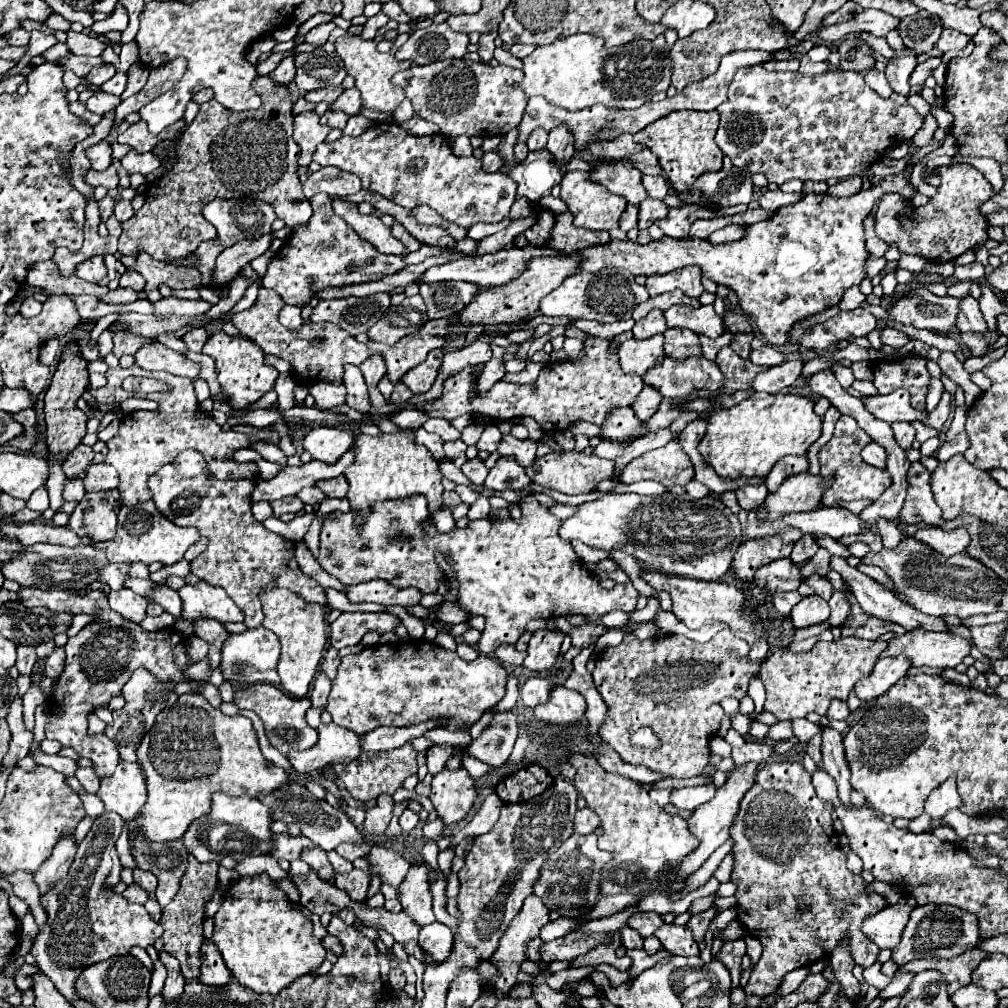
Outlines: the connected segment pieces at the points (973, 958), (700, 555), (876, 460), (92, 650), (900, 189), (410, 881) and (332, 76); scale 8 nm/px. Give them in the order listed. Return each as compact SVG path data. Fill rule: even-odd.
M970 949L964 955L952 957L952 959L936 959L936 957L928 957L928 959L916 959L912 963L906 963L898 973L920 973L926 969L938 969L944 973L946 981L948 981L948 993L954 995L956 989L966 987L972 981L972 971L980 965L980 961L988 959L990 955L980 951L980 949Z
M606 493L594 503L584 503L578 507L578 513L572 519L566 519L560 527L560 535L568 541L578 539L586 545L598 547L598 549L622 549L630 555L636 555L638 563L644 563L648 569L664 571L670 575L680 577L692 577L700 581L718 581L732 563L732 555L738 549L742 541L742 529L738 517L720 501L706 497L706 499L692 499L690 495L656 495L656 497L644 497L636 493L622 493L612 495Z
M868 443L868 445L862 449L862 459L864 459L868 465L874 465L874 467L884 469L884 463L886 463L884 447L880 447L878 443Z
M20 589L22 603L28 607L48 607L50 611L62 613L90 613L98 615L100 621L94 621L86 625L76 637L68 639L64 645L66 651L66 663L64 671L58 677L58 685L50 695L50 701L54 705L52 717L46 723L46 739L56 739L64 747L72 747L80 757L88 757L94 761L94 769L100 777L112 775L120 755L116 749L116 743L104 735L88 737L88 715L94 713L98 707L108 707L110 699L122 693L122 687L130 679L132 671L138 667L144 667L152 671L158 679L172 679L176 683L182 681L182 669L188 667L192 661L186 653L186 641L184 637L174 629L164 631L144 631L138 623L132 623L124 619L122 615L116 615L108 607L106 595L102 591L90 591L84 597L74 595L70 591L40 591L40 589Z
M900 171L898 175L888 175L880 179L876 185L872 185L866 191L860 191L852 197L830 197L828 193L812 193L804 195L798 203L782 207L776 211L776 215L768 221L754 223L748 227L748 233L744 239L734 241L734 243L724 243L724 245L712 245L710 241L702 239L672 239L672 237L662 237L660 241L650 241L648 245L640 245L634 241L610 241L606 245L594 245L588 249L578 251L580 271L600 271L606 267L614 269L626 269L634 277L636 275L664 275L670 271L676 271L686 265L698 265L702 275L712 279L718 285L726 285L738 295L738 303L746 315L750 315L764 339L772 345L786 345L790 339L790 331L796 321L802 321L806 317L818 315L834 305L840 303L844 291L852 285L862 283L866 279L866 259L868 251L864 247L864 219L870 215L874 201L878 201L886 193L900 193L906 199L912 199L916 195L916 187L910 183L910 175Z
M412 863L408 875L400 883L396 891L404 913L408 913L420 927L434 923L436 917L432 913L432 895L430 895L430 877L428 877L428 865Z
M324 49L296 55L294 65L296 65L294 83L304 93L328 85L340 85L346 77L342 59L336 53L326 53Z

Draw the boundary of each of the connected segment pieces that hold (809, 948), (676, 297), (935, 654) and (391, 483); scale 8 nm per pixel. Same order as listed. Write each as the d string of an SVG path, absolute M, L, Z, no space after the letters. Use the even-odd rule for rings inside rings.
M768 763L758 771L752 791L748 791L742 799L730 837L736 841L732 849L732 881L738 885L738 921L744 925L746 933L760 939L764 947L762 957L744 987L746 995L772 995L786 973L824 959L840 947L844 939L848 939L848 951L856 965L870 967L876 963L880 949L862 933L862 921L884 909L886 899L876 891L868 891L862 875L848 871L846 855L840 849L838 833L832 827L832 805L818 799L812 787L812 777L802 763ZM800 899L808 903L808 911L804 911L804 915L796 915Z
M670 291L670 293L658 295L658 297L650 297L648 301L640 303L640 305L636 307L636 311L634 311L634 321L642 319L642 317L644 317L648 311L652 311L654 307L656 307L656 309L666 311L666 309L668 309L668 307L672 307L672 305L690 305L690 307L700 307L698 299L688 299L682 291Z
M914 629L908 635L898 635L888 643L884 657L904 655L914 667L956 667L966 655L970 655L970 641L960 635L950 633L930 633L924 629Z
M400 429L396 433L380 433L376 437L370 435L356 435L352 449L356 453L354 463L344 471L344 477L348 479L348 501L356 513L356 527L360 529L364 525L364 519L368 517L368 507L374 501L386 501L386 499L404 499L414 493L422 493L428 499L430 509L442 507L442 473L438 469L438 463L432 459L432 453L418 445L414 441L412 429Z

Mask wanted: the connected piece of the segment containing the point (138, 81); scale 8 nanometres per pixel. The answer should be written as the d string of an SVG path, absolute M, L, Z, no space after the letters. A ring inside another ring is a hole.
M134 63L130 67L130 71L128 71L128 85L126 85L126 89L124 89L124 93L120 97L122 99L128 99L130 95L138 93L142 89L142 85L146 85L148 73L150 73L148 67L140 67L140 63Z

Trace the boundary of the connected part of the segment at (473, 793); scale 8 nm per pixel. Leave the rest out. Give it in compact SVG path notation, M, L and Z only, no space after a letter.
M460 767L454 771L442 769L432 779L432 791L430 801L434 803L438 815L450 825L458 823L468 817L470 809L474 807L474 801L478 797L476 781L470 777L470 773Z

